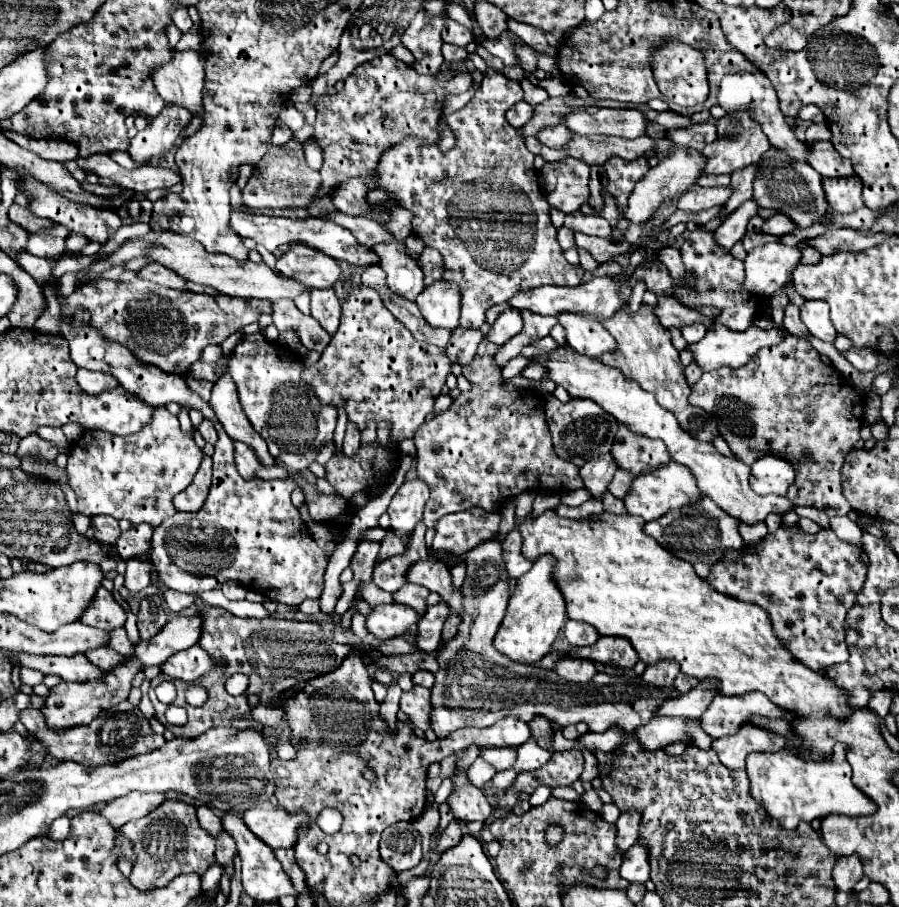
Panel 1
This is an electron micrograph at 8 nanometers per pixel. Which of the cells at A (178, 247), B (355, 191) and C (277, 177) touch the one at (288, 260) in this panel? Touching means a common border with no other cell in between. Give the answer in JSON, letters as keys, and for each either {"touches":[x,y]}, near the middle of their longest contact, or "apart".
{"A":{"touches":[296,280]},"B":"apart","C":"apart"}

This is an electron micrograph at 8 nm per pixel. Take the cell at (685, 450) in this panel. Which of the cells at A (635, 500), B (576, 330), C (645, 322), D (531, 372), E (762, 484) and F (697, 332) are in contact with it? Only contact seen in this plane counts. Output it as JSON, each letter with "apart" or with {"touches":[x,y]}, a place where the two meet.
{"A":{"touches":[691,474]},"B":{"touches":[586,354]},"C":{"touches":[647,391]},"D":{"touches":[542,366]},"E":{"touches":[756,492]},"F":"apart"}

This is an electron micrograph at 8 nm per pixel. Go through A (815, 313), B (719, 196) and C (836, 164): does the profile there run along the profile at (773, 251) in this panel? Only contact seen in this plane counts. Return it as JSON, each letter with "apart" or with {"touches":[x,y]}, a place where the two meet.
{"A":"apart","B":"apart","C":"apart"}

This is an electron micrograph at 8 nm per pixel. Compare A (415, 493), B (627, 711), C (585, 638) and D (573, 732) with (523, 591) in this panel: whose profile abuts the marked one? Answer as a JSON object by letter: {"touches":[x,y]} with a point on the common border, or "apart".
{"A":"apart","B":{"touches":[498,629]},"C":{"touches":[563,626]},"D":"apart"}

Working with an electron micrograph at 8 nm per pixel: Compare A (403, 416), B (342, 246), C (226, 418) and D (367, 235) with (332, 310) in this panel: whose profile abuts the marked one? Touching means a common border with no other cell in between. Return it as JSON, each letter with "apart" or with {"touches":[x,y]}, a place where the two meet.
{"A":{"touches":[339,321]},"B":"apart","C":"apart","D":"apart"}

